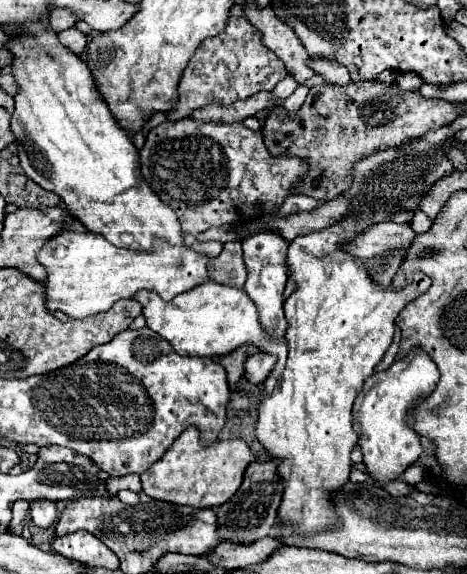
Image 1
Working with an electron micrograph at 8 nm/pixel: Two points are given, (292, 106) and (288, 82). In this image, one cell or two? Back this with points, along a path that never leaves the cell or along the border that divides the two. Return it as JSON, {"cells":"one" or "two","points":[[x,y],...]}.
{"cells":"two","points":[[283,104],[284,100],[299,85]]}

